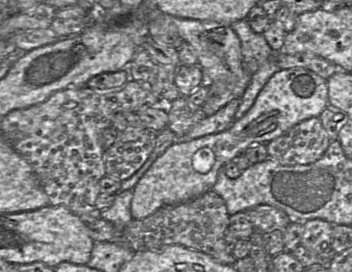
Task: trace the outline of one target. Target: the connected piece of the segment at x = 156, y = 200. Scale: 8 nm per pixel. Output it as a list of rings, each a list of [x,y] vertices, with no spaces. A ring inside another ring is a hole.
[[[302,68],[279,69],[263,86],[251,108],[222,132],[208,134],[182,143],[173,143],[162,153],[133,188],[131,214],[143,219],[166,205],[192,200],[209,191],[219,169],[248,147],[268,143],[296,124],[318,117],[329,106],[326,81]]]

